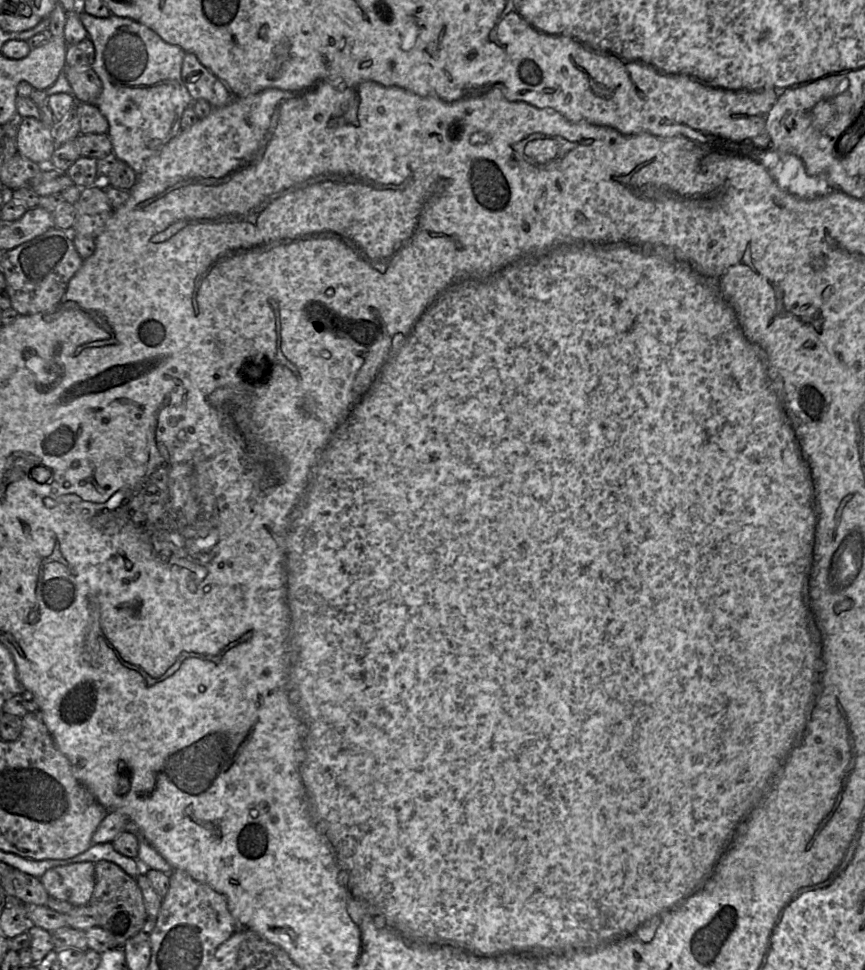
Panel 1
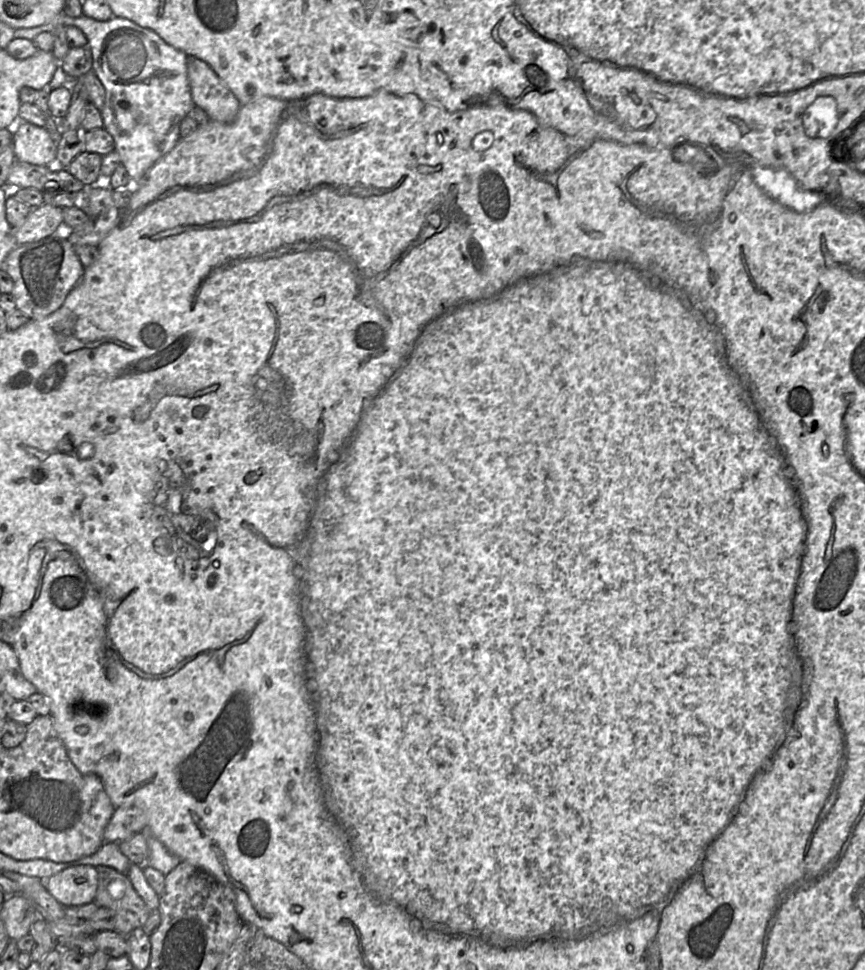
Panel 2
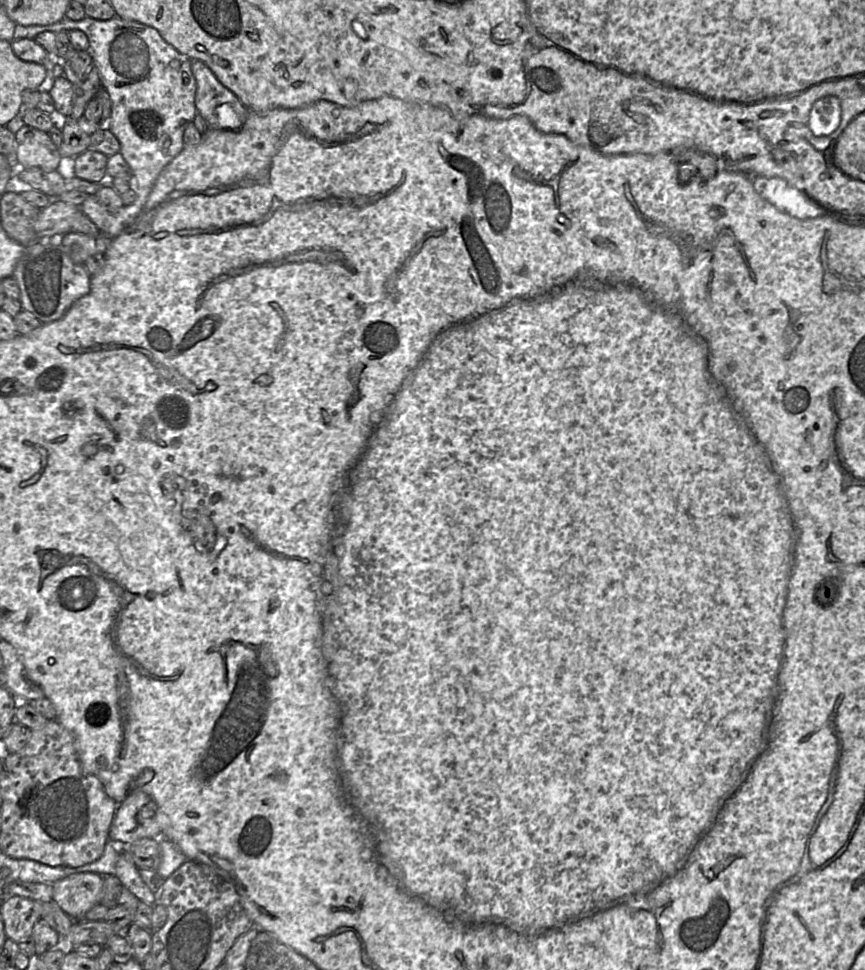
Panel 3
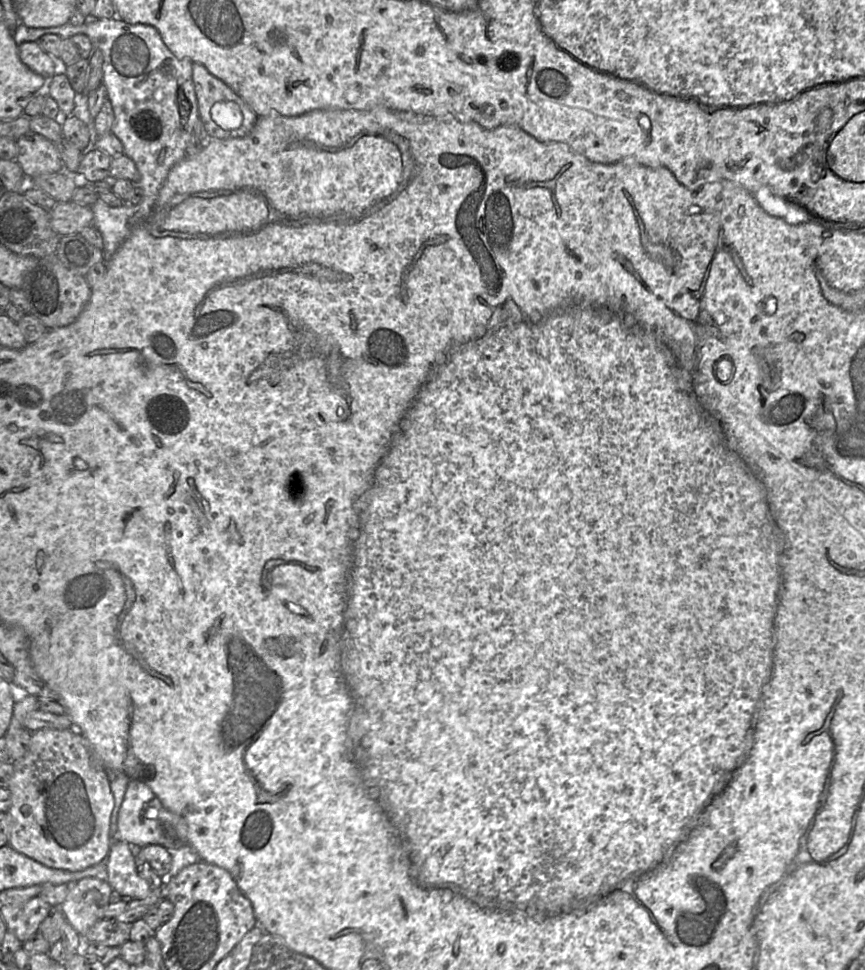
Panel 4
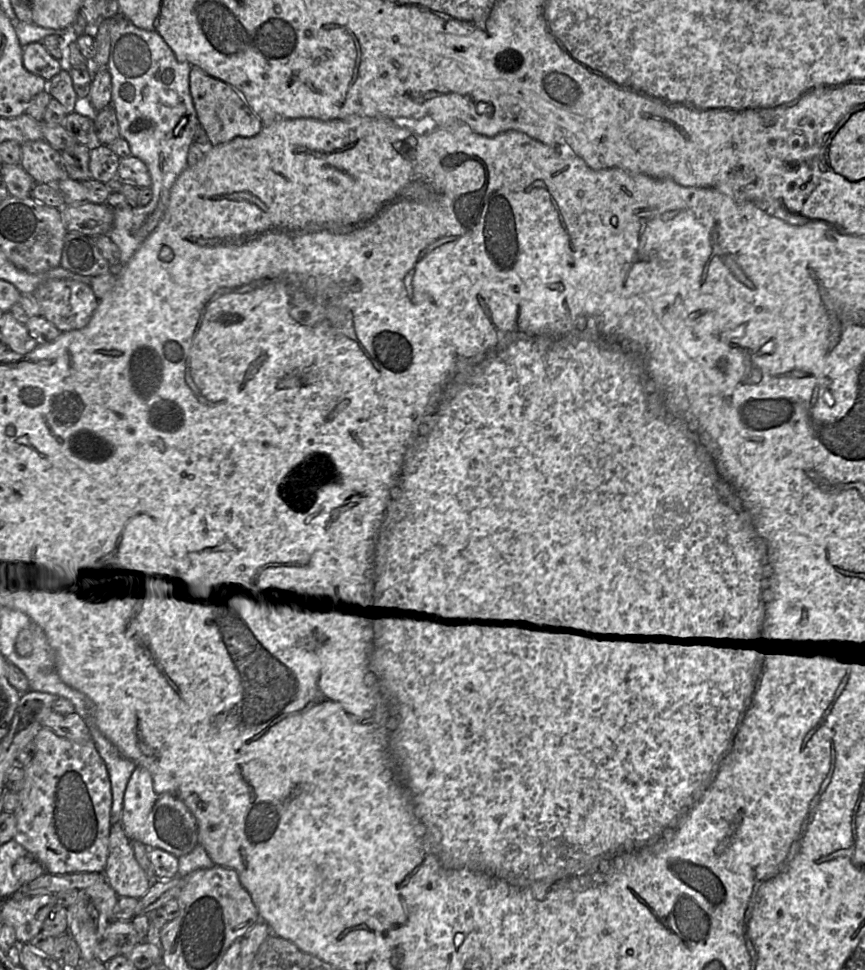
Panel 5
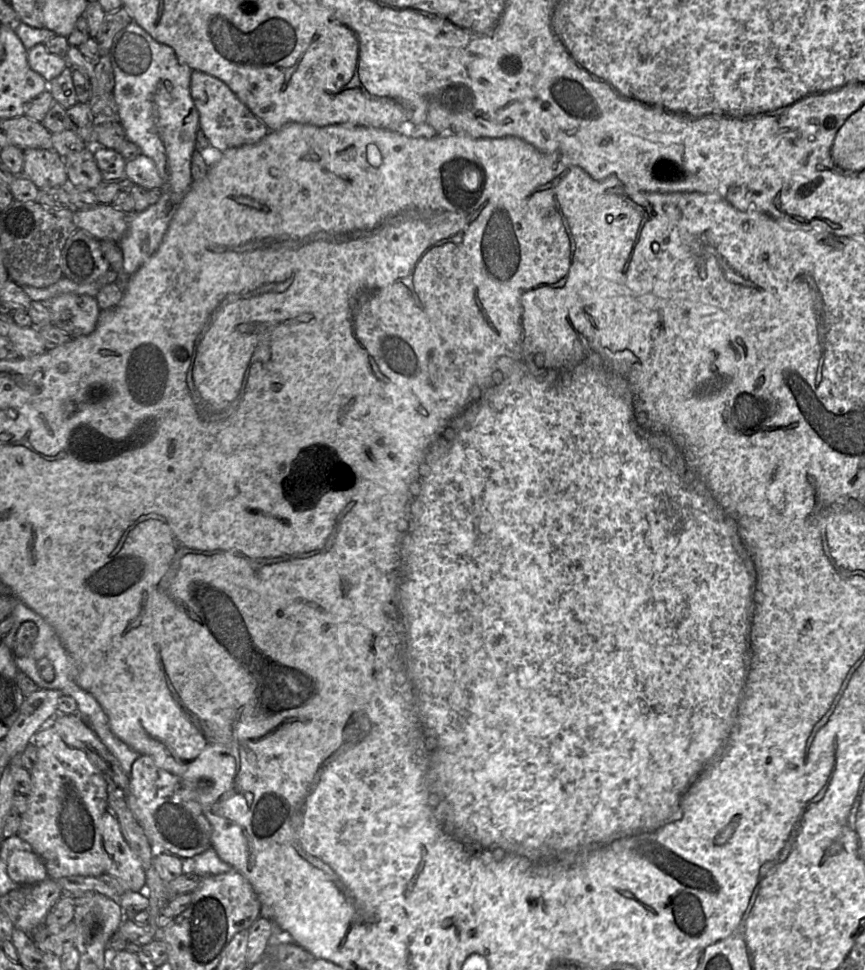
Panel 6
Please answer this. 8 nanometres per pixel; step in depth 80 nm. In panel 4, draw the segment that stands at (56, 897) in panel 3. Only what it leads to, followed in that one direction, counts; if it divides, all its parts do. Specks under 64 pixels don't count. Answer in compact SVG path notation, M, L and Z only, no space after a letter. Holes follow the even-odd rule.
M91 877L67 885L69 891L61 909L83 939L86 932L102 919L105 908L114 898L113 889L107 880Z

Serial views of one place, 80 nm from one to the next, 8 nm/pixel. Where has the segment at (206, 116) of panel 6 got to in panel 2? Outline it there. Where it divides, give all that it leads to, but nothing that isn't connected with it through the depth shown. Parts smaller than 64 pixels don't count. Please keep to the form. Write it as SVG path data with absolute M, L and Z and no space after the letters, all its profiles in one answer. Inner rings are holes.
M187 55L187 73L194 106L203 109L209 120L231 123L241 104L203 60Z

